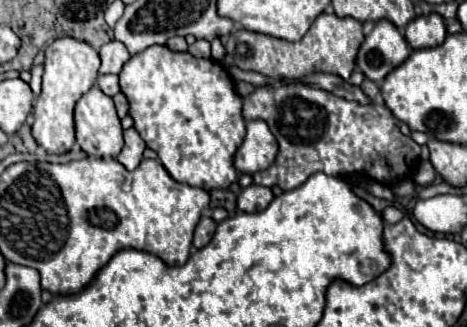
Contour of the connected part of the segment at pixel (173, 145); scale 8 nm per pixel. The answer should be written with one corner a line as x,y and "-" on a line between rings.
150,46
124,64
120,72
120,88
130,102
134,128
146,146
158,154
160,162
176,182
210,192
216,188
228,188
238,180
234,152
244,140
246,122
242,118
242,100
234,90
230,74
220,66
220,62
210,58
194,58
188,52
172,52
166,46

